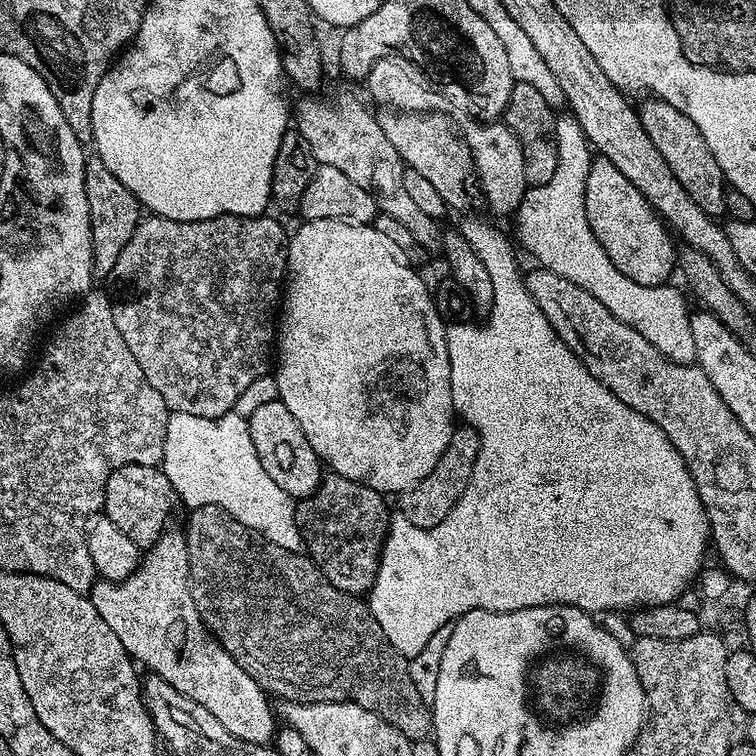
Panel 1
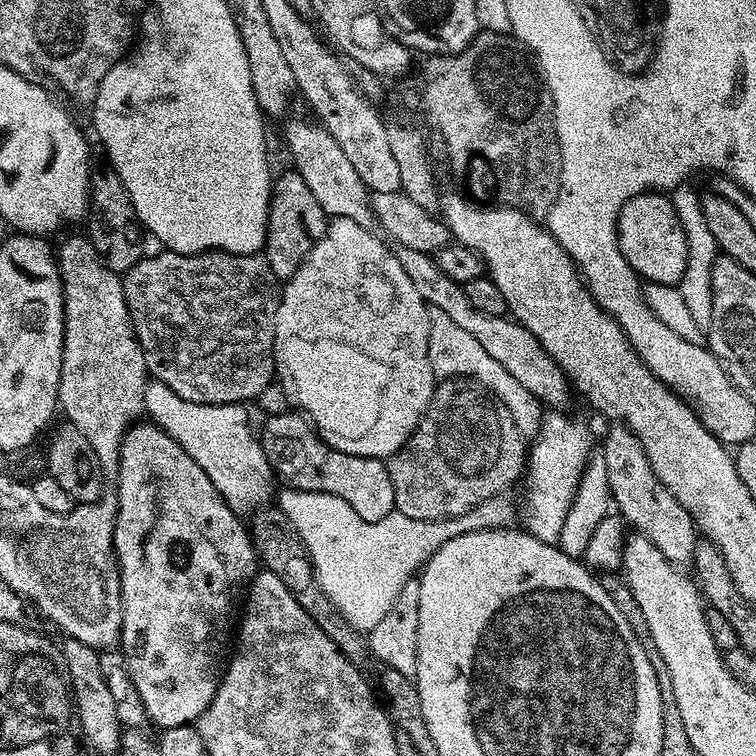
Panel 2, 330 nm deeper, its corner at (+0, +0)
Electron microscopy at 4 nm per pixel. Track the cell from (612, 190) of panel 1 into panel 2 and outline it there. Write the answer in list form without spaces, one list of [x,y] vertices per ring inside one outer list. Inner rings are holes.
[[[647,191],[630,198],[622,206],[616,223],[616,237],[618,246],[622,250],[622,258],[630,262],[630,266],[636,271],[637,276],[643,278],[649,284],[678,285],[686,270],[687,246],[686,236],[683,234],[682,225],[675,213],[675,206],[667,195],[659,191]]]

